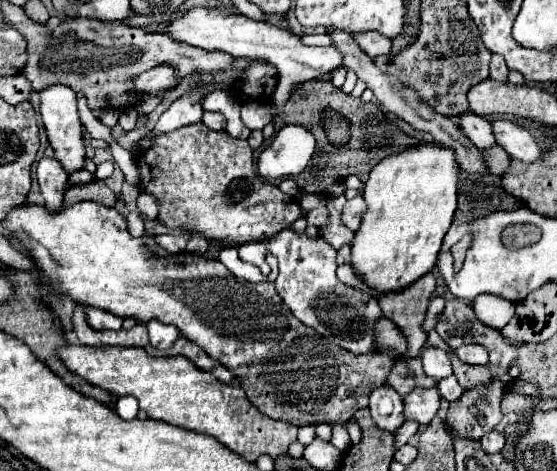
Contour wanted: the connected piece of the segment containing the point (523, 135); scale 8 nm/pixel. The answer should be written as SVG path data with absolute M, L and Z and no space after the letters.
M492 118L490 122L492 122L496 144L502 146L510 158L516 158L528 164L540 158L540 146L526 128L504 118Z

